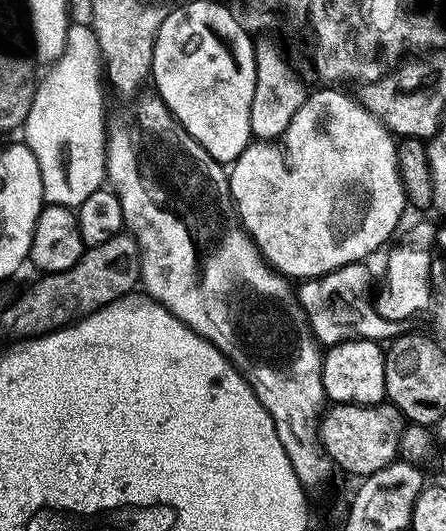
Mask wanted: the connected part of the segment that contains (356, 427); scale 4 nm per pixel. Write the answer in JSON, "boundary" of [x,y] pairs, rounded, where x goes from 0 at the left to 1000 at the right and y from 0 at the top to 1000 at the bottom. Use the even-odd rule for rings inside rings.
{"boundary":[[[874,755],[827,763],[753,759],[731,768],[715,802],[715,819],[758,881],[762,878],[787,895],[821,898],[888,870],[906,802],[904,780]]]}

